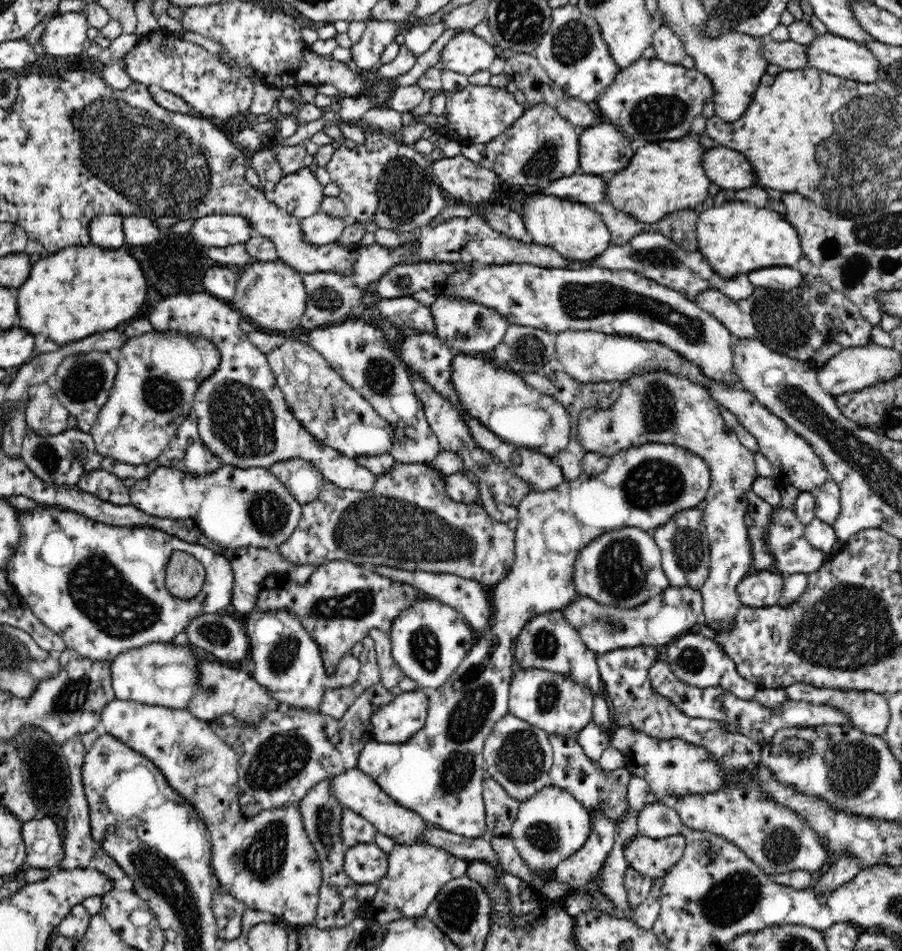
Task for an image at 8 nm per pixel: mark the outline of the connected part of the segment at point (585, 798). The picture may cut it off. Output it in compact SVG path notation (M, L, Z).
M548 733L548 740L552 745L552 751L554 751L554 758L549 772L552 785L572 794L587 809L594 808L594 806L598 808L599 806L599 808L603 808L603 812L608 818L618 821L628 810L626 788L633 774L626 767L604 771L598 763L594 763L586 757L575 738Z

